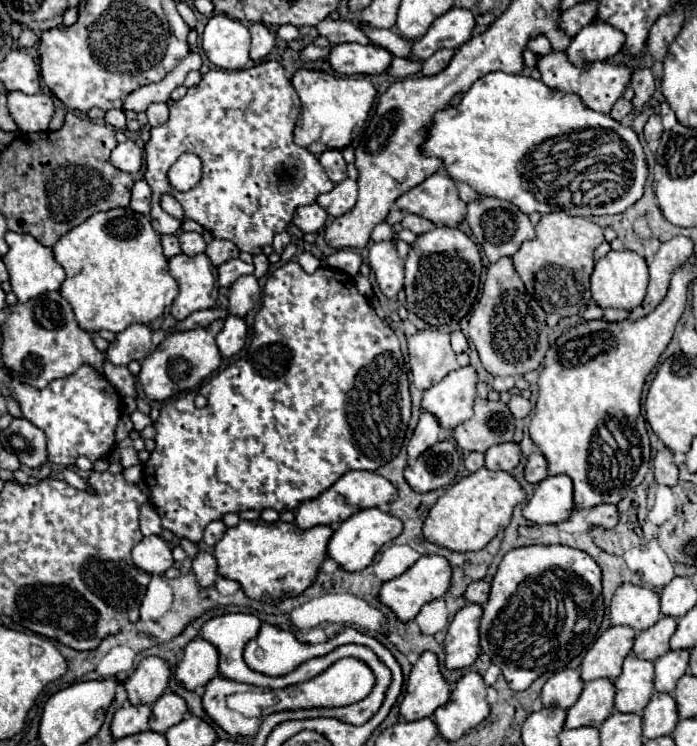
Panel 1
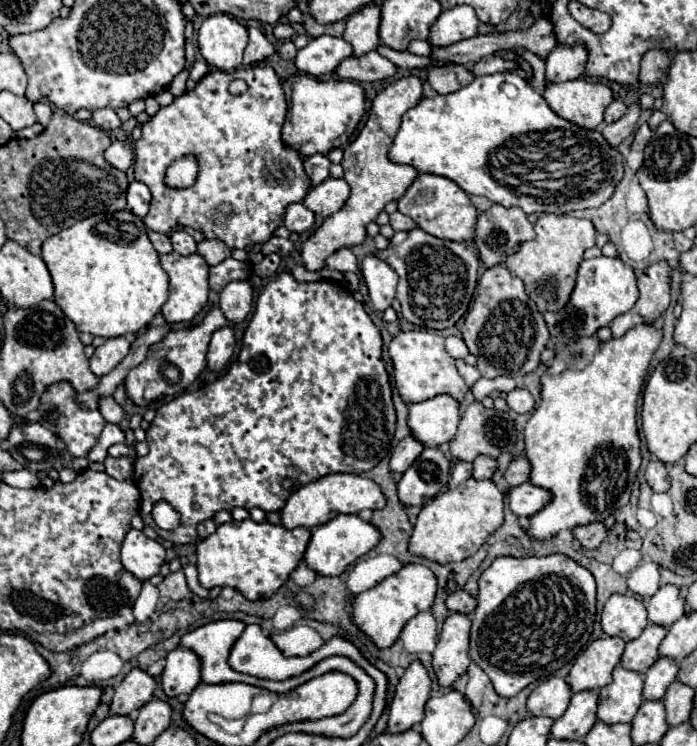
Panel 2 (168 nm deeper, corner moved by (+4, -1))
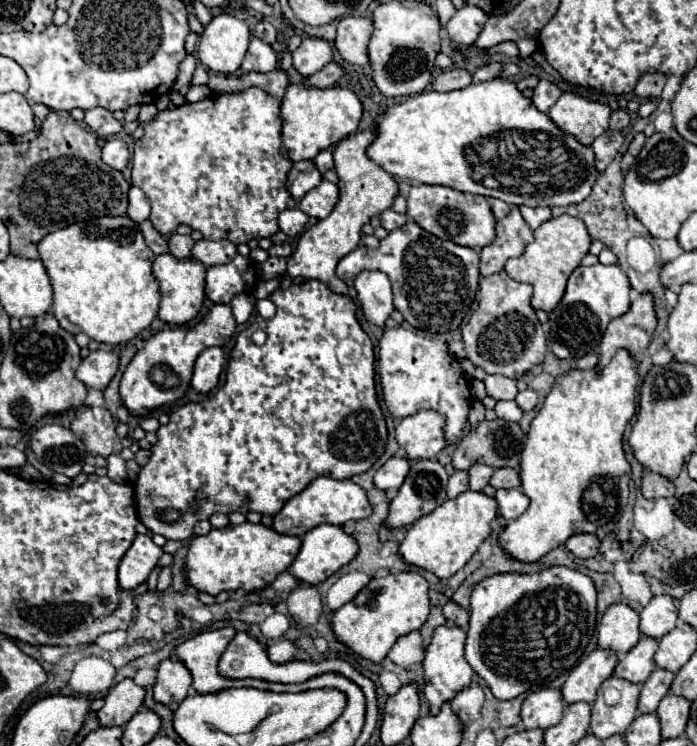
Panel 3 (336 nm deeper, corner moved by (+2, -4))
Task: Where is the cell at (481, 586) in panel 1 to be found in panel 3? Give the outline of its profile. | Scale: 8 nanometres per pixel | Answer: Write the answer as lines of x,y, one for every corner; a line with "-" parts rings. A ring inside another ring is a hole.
447,602
445,606
443,606
443,616
447,618
447,622
449,624
455,624
455,626
459,626
459,628
467,628
467,622
469,622
469,614
459,606
459,604
455,604
455,602

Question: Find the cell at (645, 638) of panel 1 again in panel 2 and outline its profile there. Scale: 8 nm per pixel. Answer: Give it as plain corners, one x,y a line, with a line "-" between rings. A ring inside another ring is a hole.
647,625
645,631
627,643
625,653
621,657
621,665
631,671
645,673
657,659
659,659
659,645
663,637
667,635
667,629
661,625

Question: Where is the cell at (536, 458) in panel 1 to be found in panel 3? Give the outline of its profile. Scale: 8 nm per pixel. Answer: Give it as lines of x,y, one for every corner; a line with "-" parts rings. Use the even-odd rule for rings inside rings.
499,468
499,470
493,472
489,484
495,490
499,490
499,488
519,488
521,480
519,480
517,470
513,470
513,468

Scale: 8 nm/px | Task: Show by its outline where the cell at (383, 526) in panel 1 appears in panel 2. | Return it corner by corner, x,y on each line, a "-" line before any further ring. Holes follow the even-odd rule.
339,515
329,523
319,525
313,531
305,551
305,563
313,571
319,571
319,575
327,575
327,577
341,575
349,565
353,565
359,557
369,553
377,543
379,543
379,529
375,529
375,525
359,519
357,515

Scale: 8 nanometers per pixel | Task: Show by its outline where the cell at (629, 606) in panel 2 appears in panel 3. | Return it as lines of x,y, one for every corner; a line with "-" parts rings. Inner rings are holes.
627,604
609,606
597,628
599,648
611,648
615,654
623,656
639,642
639,638
639,614

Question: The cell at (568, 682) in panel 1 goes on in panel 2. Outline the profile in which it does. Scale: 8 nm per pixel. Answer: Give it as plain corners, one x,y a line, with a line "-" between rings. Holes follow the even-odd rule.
549,677
541,681
527,699
527,709
533,715
545,715
559,719
571,701
571,687
561,677

